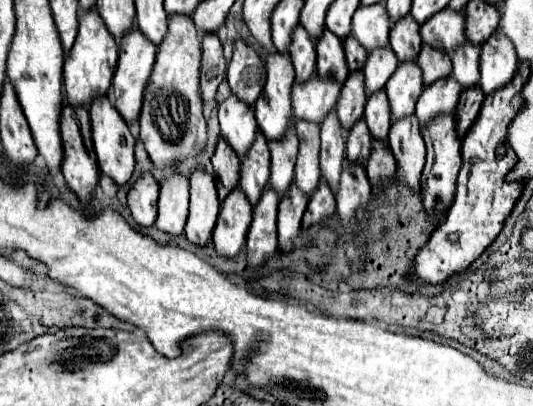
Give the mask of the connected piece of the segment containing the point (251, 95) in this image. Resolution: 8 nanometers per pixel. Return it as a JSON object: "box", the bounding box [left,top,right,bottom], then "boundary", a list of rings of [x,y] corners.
{"box":[226,37,266,105],"boundary":[[[240,37],[234,41],[234,53],[228,63],[226,79],[230,83],[232,93],[236,93],[238,99],[250,105],[256,103],[264,87],[266,67],[262,59],[258,57],[258,53],[248,43],[244,43],[244,39]]]}

